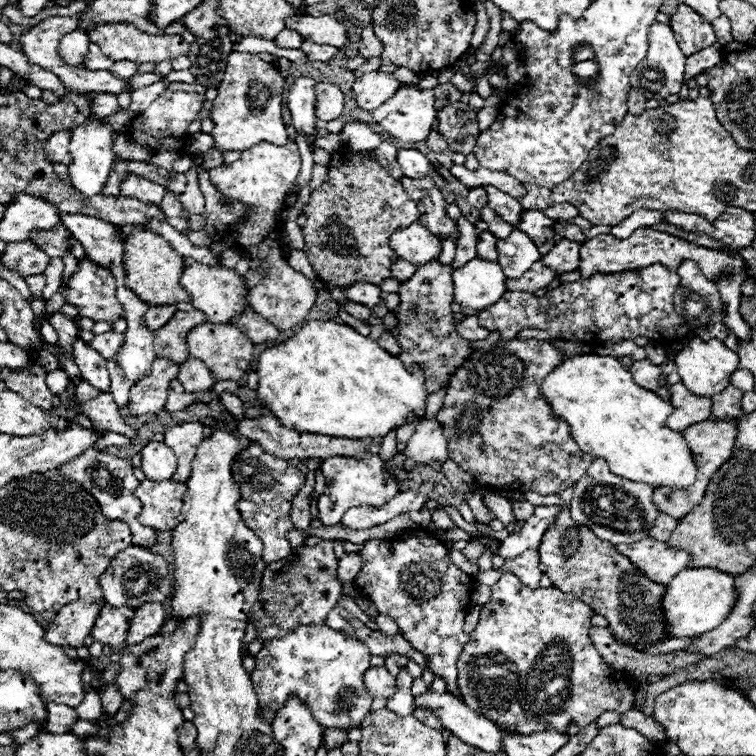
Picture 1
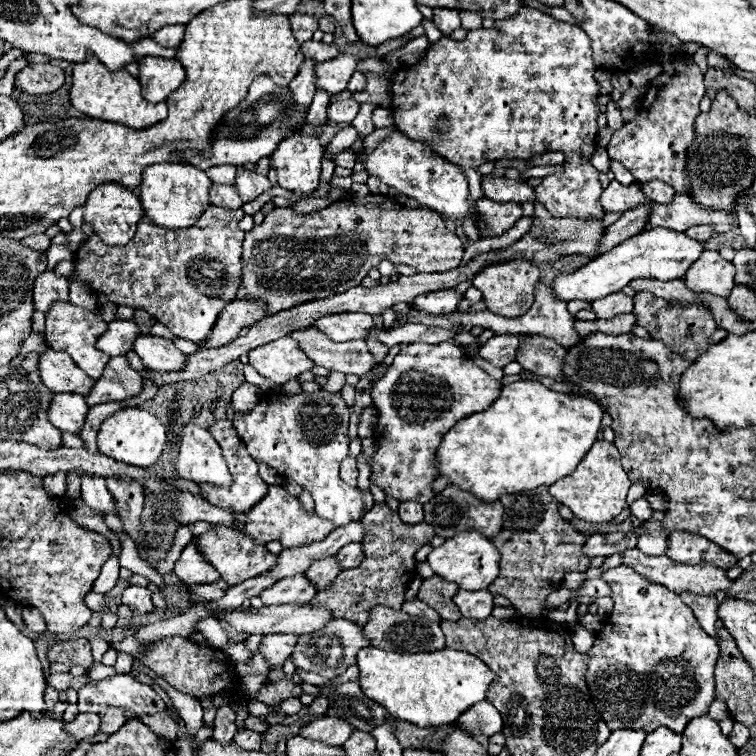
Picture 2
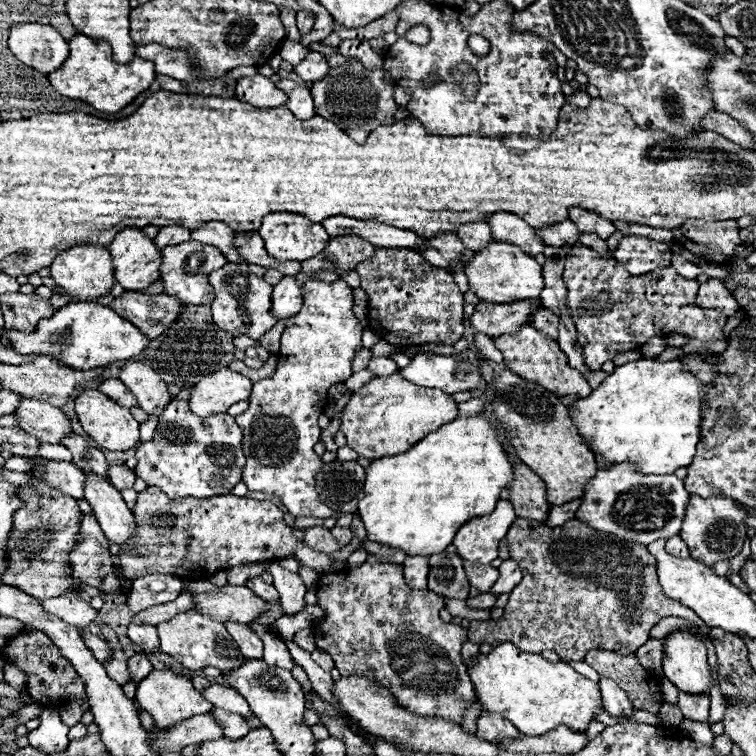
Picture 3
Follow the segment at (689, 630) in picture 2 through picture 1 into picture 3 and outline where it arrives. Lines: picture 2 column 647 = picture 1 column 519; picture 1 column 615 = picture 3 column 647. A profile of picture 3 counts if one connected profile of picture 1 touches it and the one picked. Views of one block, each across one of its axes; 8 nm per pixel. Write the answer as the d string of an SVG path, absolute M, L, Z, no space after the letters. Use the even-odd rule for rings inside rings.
M594 650L584 656L584 662L590 664L600 676L614 680L622 690L626 690L636 710L648 710L652 714L660 712L664 704L660 680L640 666L634 654L622 656L618 652Z

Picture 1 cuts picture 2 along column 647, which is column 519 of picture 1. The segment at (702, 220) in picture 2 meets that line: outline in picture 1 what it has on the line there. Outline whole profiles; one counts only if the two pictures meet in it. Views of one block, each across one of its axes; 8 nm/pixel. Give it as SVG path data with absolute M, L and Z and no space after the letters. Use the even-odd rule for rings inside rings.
M526 210L522 214L518 230L526 232L526 236L530 236L530 240L534 240L534 244L538 244L538 252L548 254L550 248L556 244L552 224L554 224L554 220L548 218L548 222L546 222L546 214L542 214L540 210Z

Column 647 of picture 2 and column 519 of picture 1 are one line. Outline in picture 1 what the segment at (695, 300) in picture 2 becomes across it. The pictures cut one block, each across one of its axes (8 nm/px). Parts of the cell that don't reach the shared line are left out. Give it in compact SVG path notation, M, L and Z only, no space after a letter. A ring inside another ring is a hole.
M538 260L538 264L534 264L534 268L530 268L530 272L526 272L526 276L522 276L522 280L506 280L506 290L536 292L540 288L548 288L548 284L554 278L556 278L556 272L550 270L548 266L544 266L542 260Z

